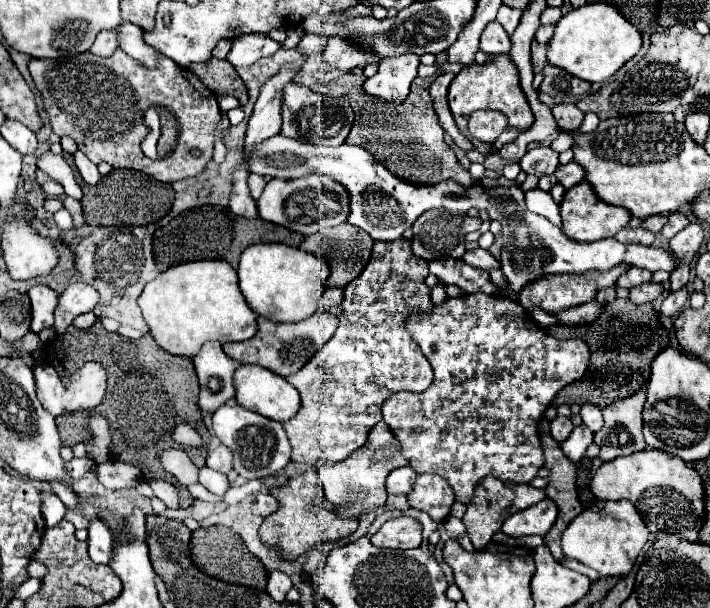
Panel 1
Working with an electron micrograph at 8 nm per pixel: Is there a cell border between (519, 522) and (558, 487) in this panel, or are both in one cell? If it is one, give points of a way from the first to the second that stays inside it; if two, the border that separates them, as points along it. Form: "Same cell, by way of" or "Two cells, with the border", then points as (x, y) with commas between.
Two cells, with the border (544, 537), (553, 527), (554, 521), (558, 516), (557, 505), (553, 500), (546, 497)

